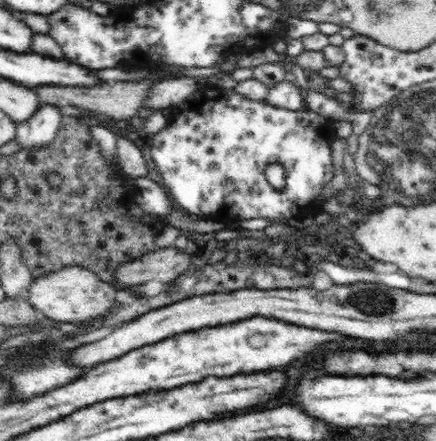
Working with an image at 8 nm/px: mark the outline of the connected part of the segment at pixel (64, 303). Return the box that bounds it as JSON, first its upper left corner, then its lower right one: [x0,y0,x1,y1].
[25,265,116,323]

